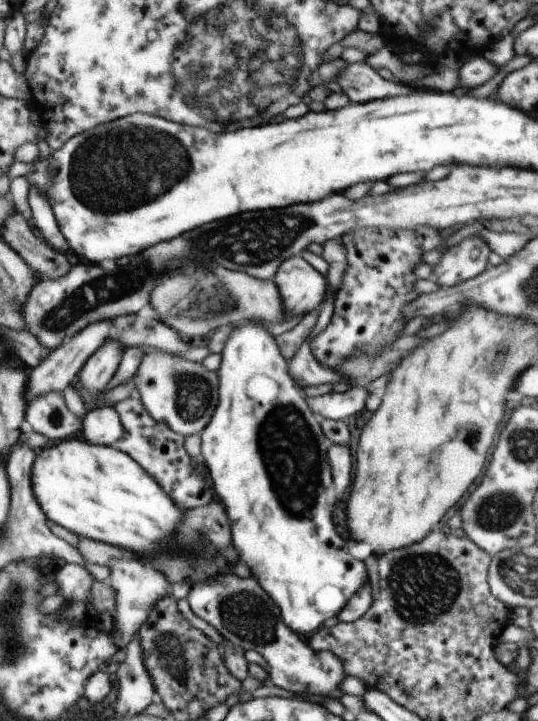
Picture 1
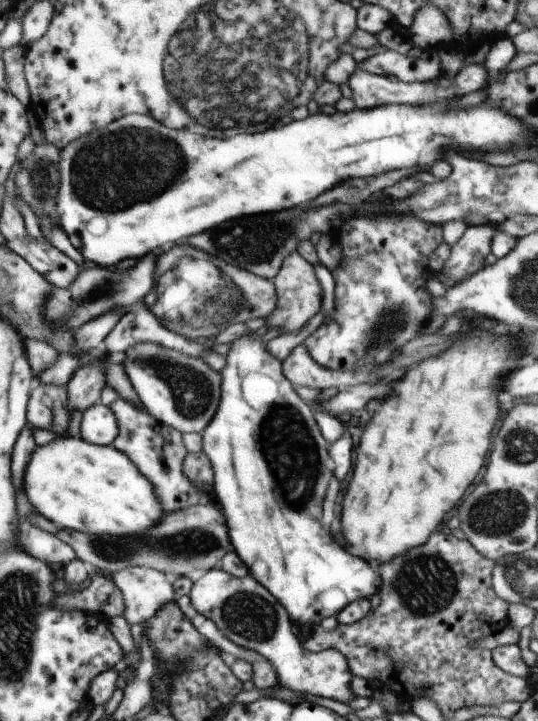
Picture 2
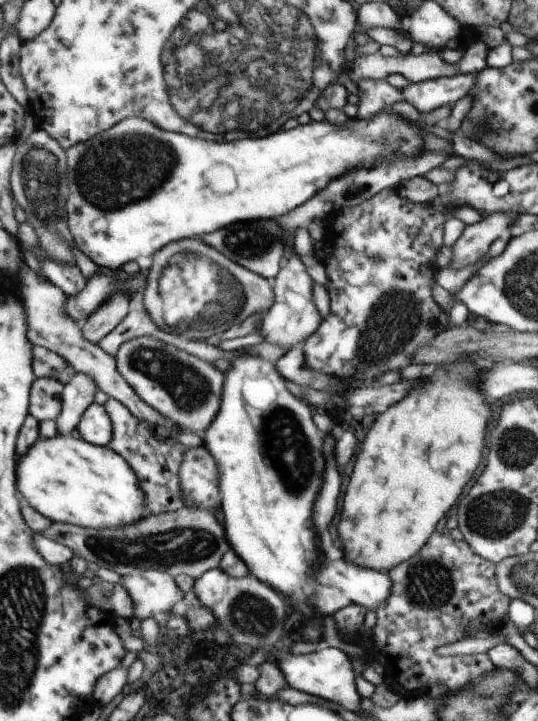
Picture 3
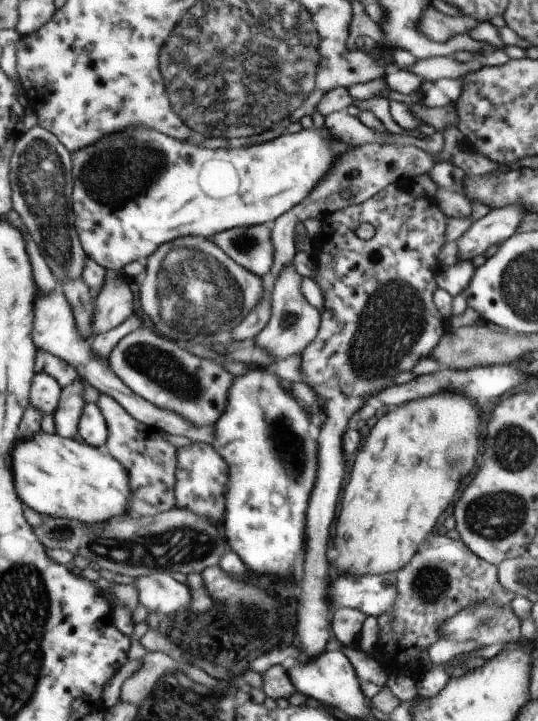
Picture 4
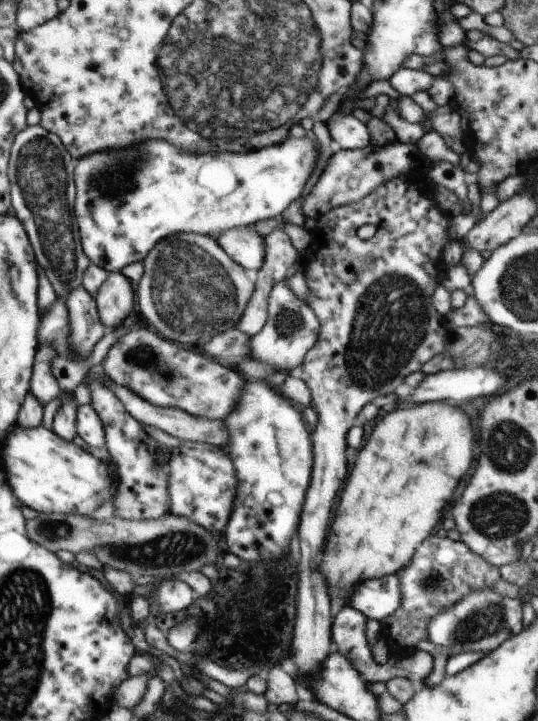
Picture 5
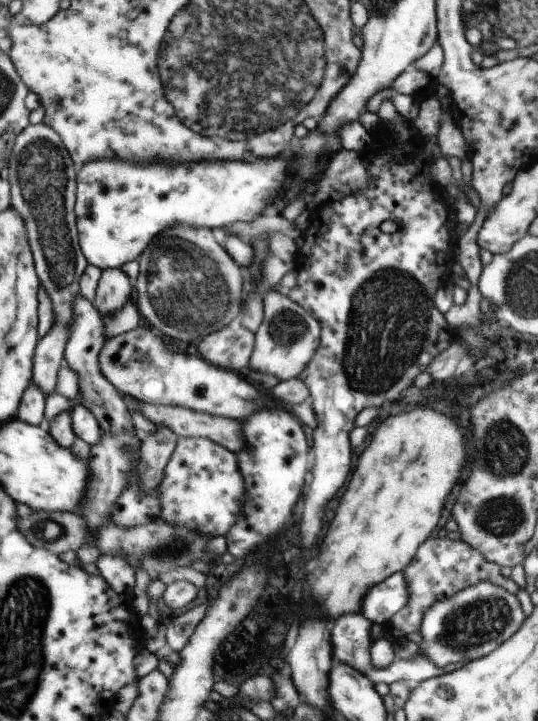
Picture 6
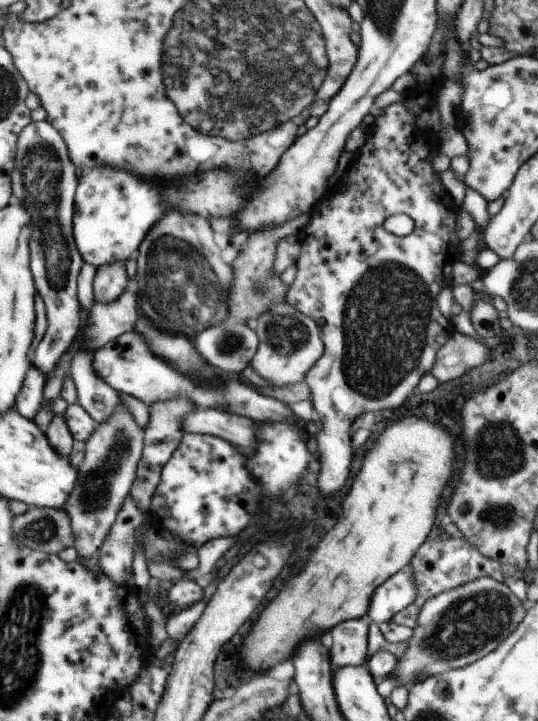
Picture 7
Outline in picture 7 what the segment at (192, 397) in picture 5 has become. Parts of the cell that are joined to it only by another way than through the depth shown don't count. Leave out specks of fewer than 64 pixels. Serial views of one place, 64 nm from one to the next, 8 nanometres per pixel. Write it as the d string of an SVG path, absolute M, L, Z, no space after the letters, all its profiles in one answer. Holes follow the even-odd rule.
M135 331L123 334L97 349L94 354L94 370L99 374L99 378L111 384L117 392L139 399L145 405L167 402L171 398L191 398L199 409L211 408L227 414L240 415L252 422L293 422L295 425L305 425L291 412L295 407L285 406L273 398L258 394L257 390L239 382L236 376L229 376L229 380L225 380L224 374L215 376L205 371L181 371L179 367L171 367L157 359L148 346L148 340Z

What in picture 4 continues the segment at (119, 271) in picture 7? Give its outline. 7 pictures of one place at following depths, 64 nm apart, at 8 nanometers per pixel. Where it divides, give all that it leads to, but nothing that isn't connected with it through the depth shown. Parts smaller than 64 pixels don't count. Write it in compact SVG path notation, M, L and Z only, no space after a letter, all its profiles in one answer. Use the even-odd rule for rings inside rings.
M122 274L111 275L95 299L94 338L97 334L109 332L123 324L133 315L135 296L129 286L130 280Z

